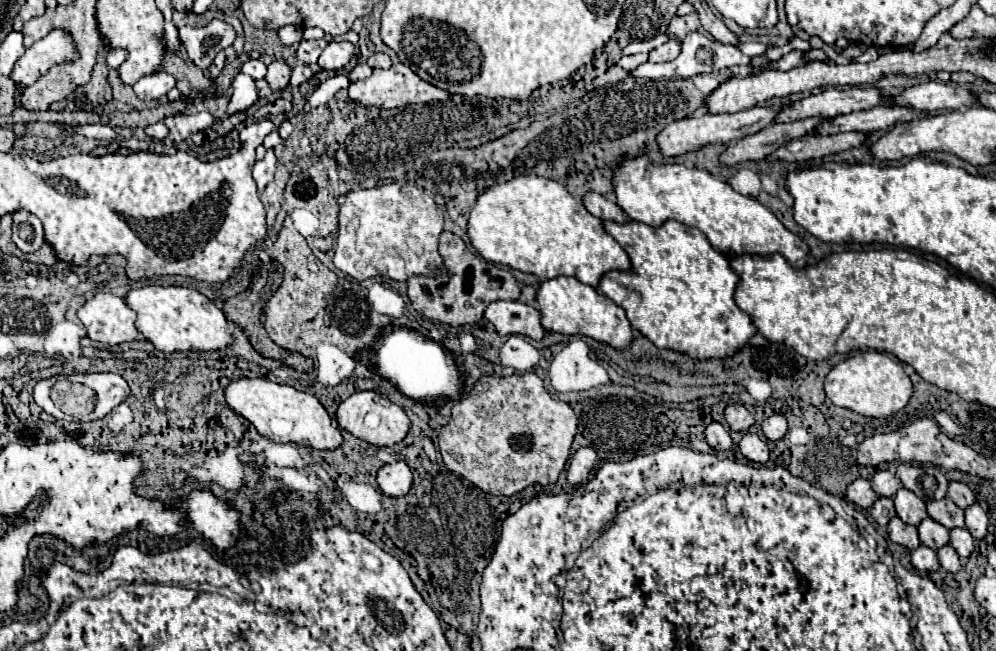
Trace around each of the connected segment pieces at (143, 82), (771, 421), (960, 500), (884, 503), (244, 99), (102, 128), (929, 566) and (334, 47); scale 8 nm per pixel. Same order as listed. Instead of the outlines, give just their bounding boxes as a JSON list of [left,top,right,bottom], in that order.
[[134,73,176,101],[762,415,788,441],[948,481,976,509],[870,497,896,527],[228,73,258,115],[72,125,118,139],[912,545,940,571],[318,43,356,71]]

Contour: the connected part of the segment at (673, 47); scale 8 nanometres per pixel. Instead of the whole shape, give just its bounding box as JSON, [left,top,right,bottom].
[650,39,680,63]

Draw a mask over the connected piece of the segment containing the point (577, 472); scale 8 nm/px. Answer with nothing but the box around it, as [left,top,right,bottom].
[568,447,598,485]

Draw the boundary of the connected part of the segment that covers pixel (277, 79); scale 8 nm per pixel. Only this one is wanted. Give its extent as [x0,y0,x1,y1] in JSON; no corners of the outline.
[266,61,292,91]

